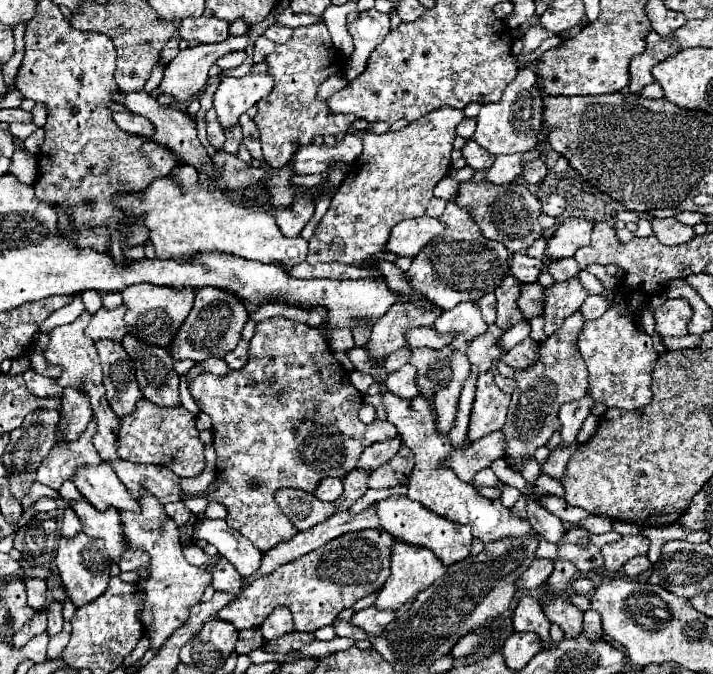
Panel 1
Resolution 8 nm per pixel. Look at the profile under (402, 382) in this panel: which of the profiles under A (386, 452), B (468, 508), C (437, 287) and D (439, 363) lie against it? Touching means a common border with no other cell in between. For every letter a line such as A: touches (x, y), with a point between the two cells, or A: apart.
A: apart
B: touches (397, 395)
C: apart
D: touches (415, 376)

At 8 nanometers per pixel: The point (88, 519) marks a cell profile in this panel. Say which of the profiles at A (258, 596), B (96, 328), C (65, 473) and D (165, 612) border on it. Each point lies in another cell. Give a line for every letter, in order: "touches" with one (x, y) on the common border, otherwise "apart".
A: apart
B: apart
C: apart
D: touches (122, 529)

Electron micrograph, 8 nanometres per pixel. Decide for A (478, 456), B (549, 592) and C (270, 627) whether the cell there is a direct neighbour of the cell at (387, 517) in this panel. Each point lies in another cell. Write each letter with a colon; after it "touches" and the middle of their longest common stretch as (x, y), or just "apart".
A: apart
B: apart
C: apart

